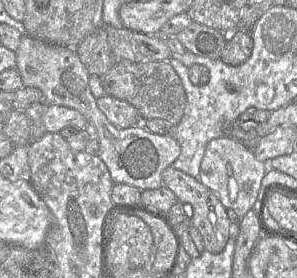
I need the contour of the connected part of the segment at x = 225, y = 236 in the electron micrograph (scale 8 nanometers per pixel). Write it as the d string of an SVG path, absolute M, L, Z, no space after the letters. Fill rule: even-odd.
M167 167L162 173L163 186L172 191L180 203L189 203L193 208L191 225L195 227L203 240L204 248L213 254L221 253L229 239L231 222L227 216L227 209L220 202L214 192L194 178L173 167Z

